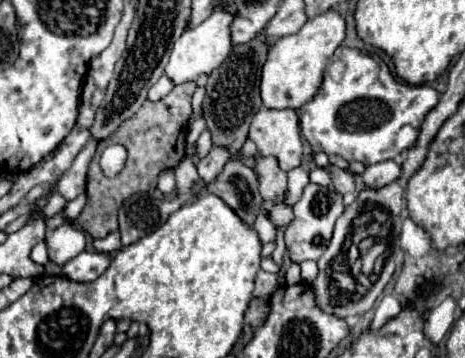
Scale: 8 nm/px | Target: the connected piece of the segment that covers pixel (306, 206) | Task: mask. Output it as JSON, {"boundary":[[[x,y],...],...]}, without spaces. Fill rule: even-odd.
{"boundary":[[[309,182],[305,186],[299,202],[295,202],[293,210],[295,210],[295,220],[291,222],[291,228],[285,230],[285,242],[287,242],[287,250],[291,254],[291,260],[297,264],[305,262],[305,260],[319,260],[323,256],[323,252],[327,250],[337,216],[345,210],[343,196],[339,192],[335,192],[333,186],[323,188],[319,184]]]}

